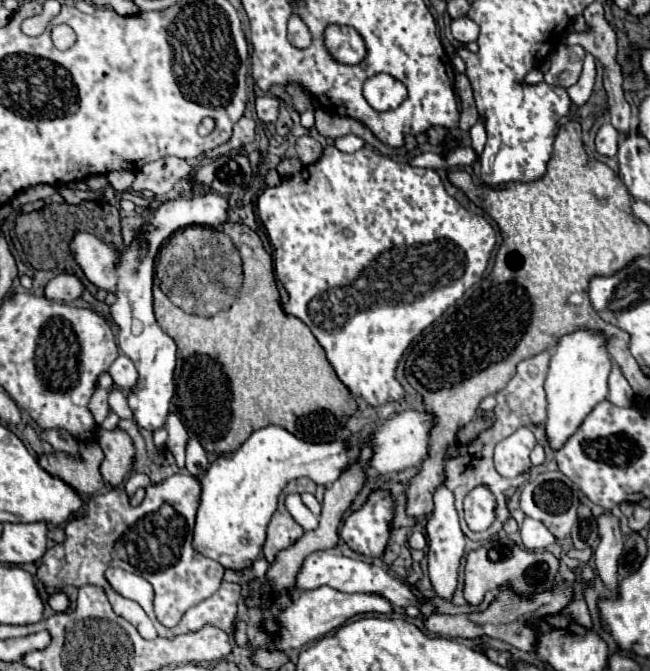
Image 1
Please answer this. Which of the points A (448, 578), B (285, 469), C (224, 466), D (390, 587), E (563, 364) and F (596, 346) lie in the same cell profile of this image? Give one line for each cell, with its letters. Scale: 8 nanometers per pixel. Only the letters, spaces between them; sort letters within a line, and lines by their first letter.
A
B C
D
E F

